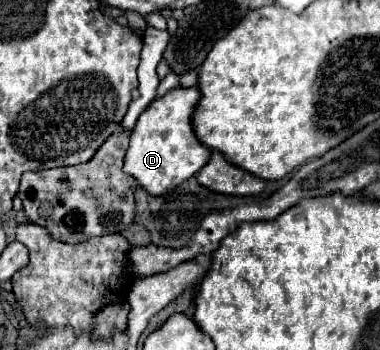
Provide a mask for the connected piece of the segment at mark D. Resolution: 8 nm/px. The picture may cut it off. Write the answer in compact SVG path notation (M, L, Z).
M175 88L167 92L163 98L153 100L143 114L139 116L131 136L129 150L125 156L123 170L131 174L137 184L147 190L151 196L167 194L193 174L197 174L203 164L209 160L211 150L205 148L191 126L191 112L199 100L197 88Z

